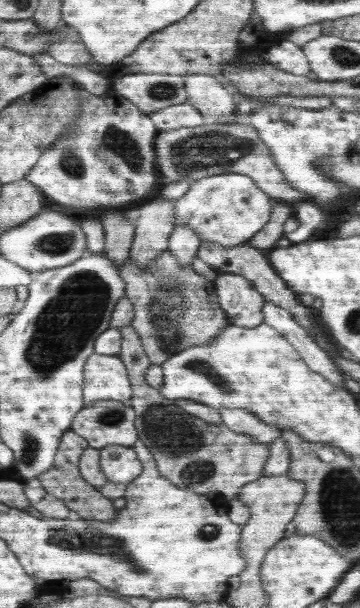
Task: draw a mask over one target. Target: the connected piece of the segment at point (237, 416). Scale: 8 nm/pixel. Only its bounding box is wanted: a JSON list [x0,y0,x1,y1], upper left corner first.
[219,408,281,444]

